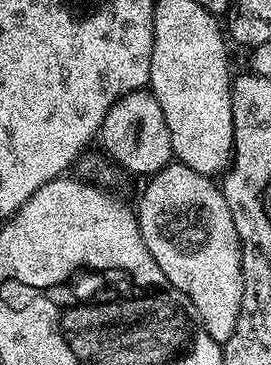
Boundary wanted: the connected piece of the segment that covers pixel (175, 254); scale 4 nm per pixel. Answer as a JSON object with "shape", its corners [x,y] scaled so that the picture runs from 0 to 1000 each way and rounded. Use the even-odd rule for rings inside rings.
{"shape":[[[664,441],[627,444],[546,493],[520,548],[498,556],[506,614],[528,649],[528,671],[572,704],[572,726],[601,737],[601,759],[631,770],[646,792],[672,797],[720,836],[723,871],[793,937],[827,945],[875,907],[875,882],[897,825],[904,751],[889,745],[889,652],[867,627],[852,573],[830,548],[830,526],[786,504],[775,482],[705,463]]]}

